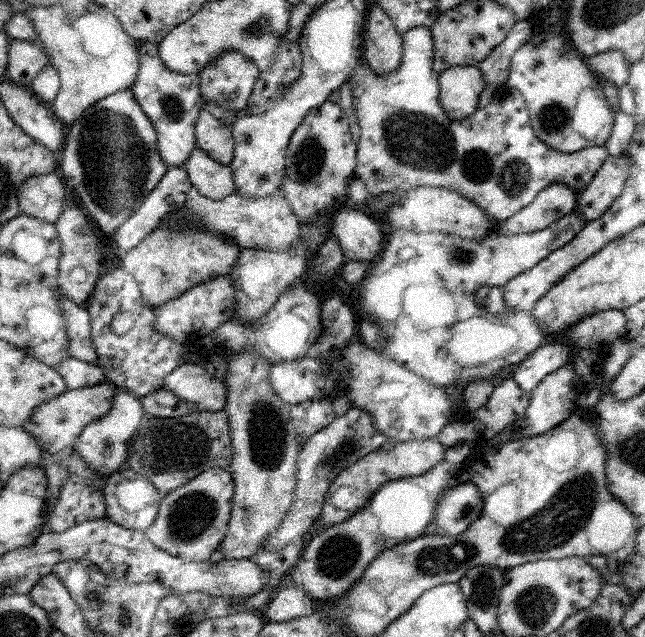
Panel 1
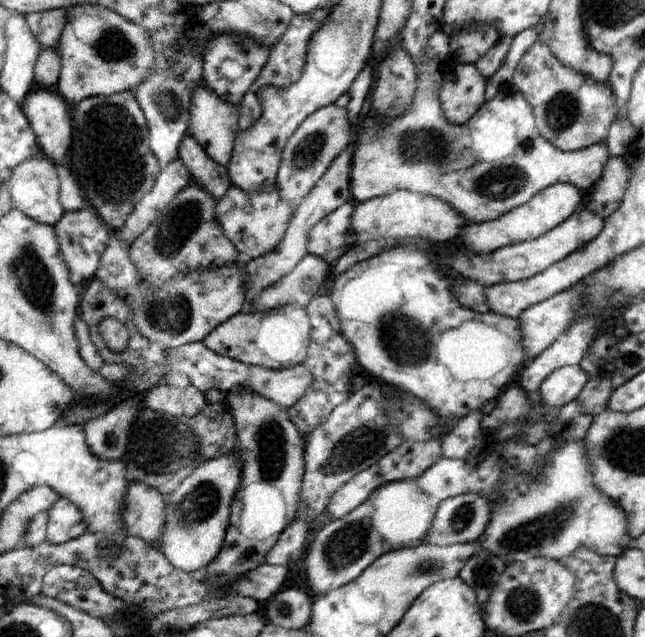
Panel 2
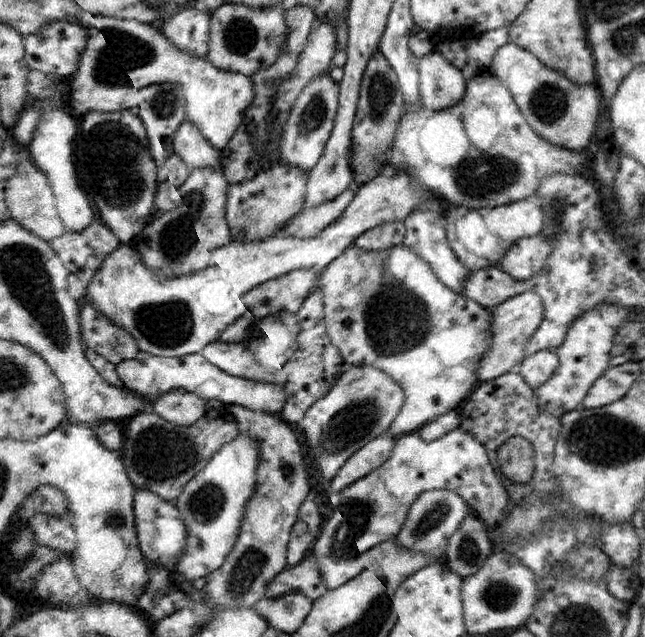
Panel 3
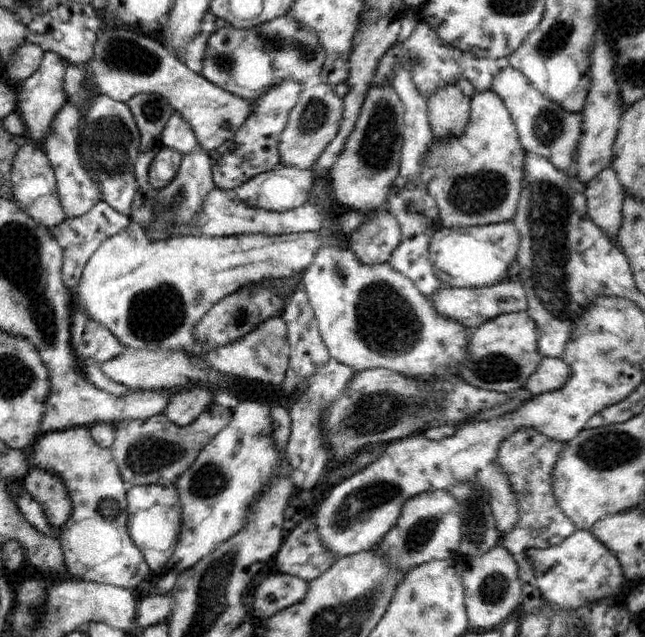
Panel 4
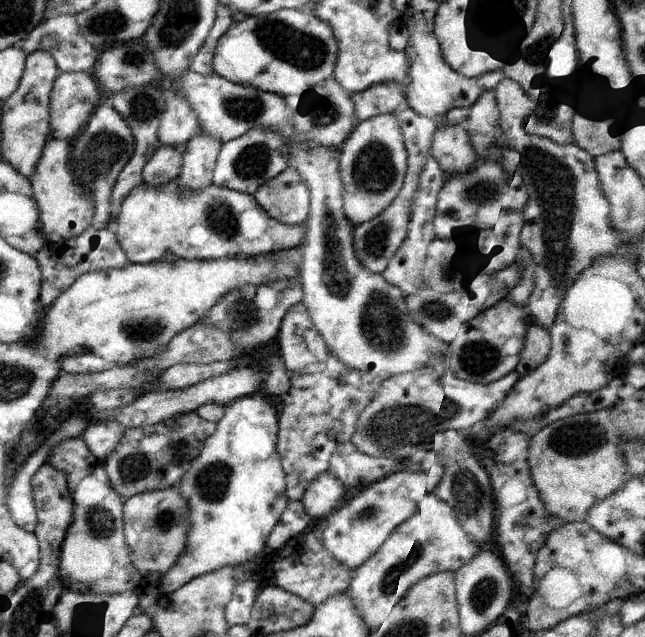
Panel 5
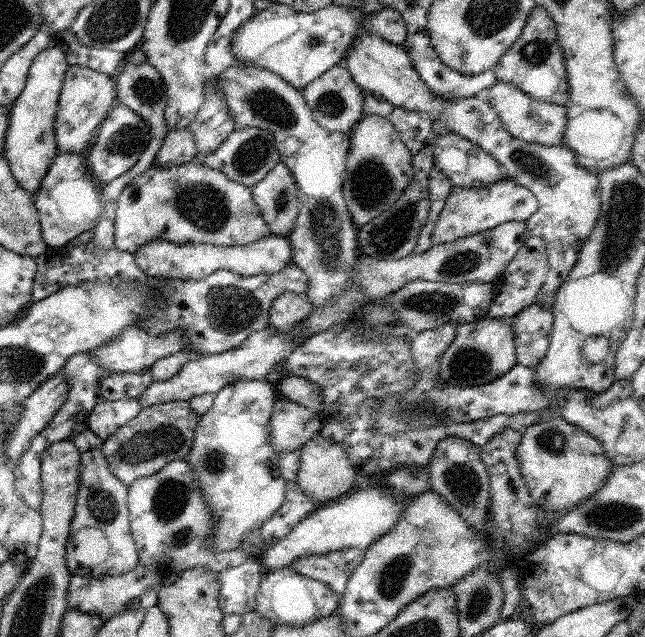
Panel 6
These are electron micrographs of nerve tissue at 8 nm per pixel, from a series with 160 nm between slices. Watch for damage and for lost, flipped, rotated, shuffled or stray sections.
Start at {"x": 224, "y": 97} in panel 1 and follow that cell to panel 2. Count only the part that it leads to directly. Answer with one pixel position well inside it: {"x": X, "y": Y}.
{"x": 233, "y": 61}

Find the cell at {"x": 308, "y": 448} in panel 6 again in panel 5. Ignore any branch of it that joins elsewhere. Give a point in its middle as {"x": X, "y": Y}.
{"x": 323, "y": 496}

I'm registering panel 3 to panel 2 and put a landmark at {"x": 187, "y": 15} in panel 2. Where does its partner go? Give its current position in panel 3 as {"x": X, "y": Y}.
{"x": 191, "y": 9}

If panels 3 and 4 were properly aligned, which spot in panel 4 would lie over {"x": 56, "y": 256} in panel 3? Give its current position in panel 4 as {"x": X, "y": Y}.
{"x": 61, "y": 239}

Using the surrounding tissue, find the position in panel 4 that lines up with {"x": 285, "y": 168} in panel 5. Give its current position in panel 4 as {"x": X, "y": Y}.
{"x": 278, "y": 164}

